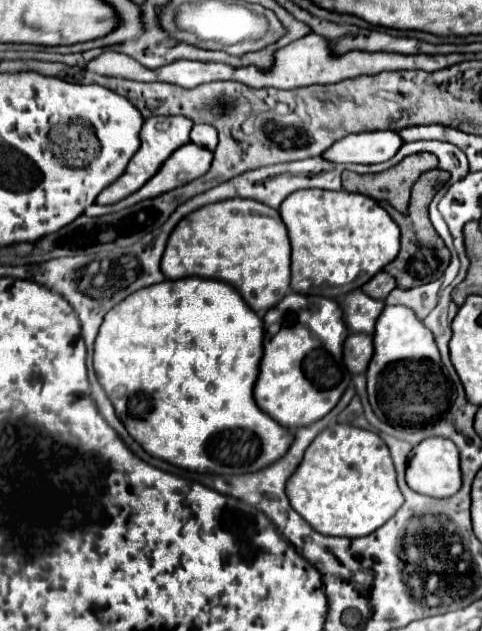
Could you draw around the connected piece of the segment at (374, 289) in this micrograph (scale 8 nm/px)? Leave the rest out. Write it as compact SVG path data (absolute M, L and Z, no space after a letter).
M378 272L370 282L362 286L362 290L376 300L384 300L394 288L396 288L396 280L386 272Z

